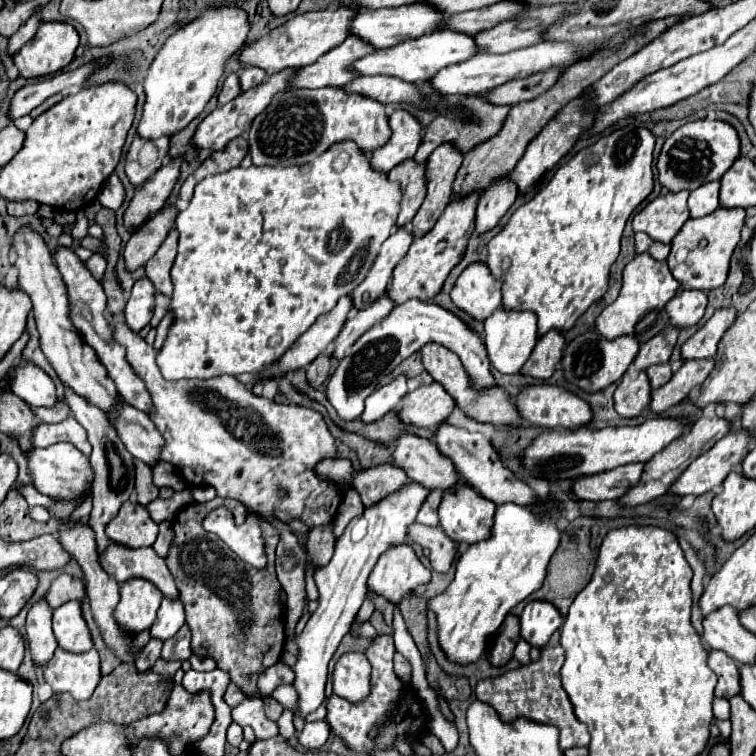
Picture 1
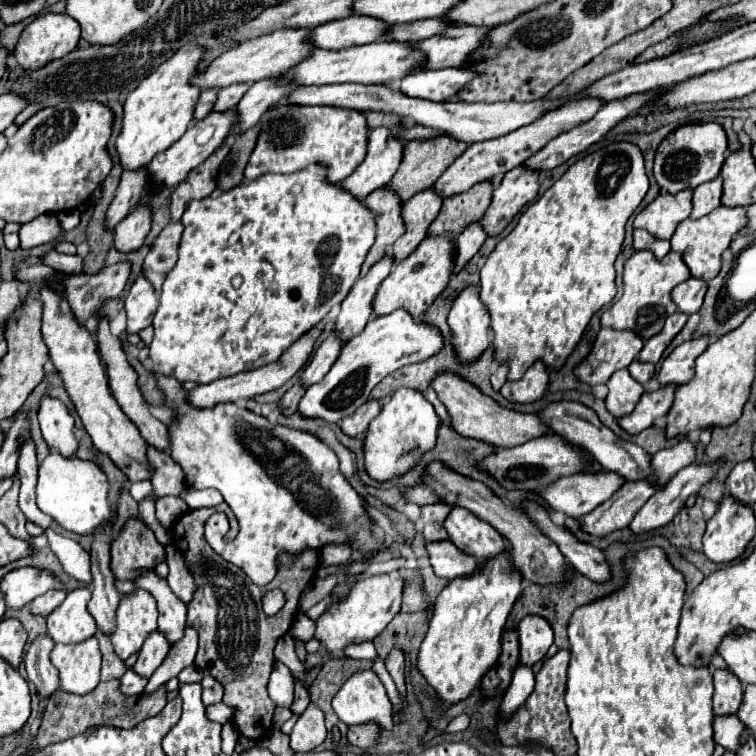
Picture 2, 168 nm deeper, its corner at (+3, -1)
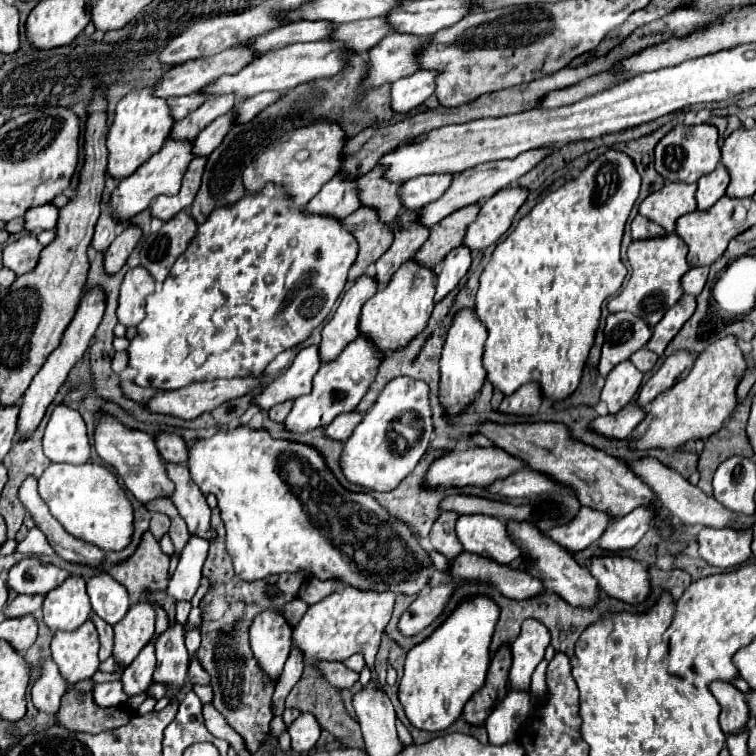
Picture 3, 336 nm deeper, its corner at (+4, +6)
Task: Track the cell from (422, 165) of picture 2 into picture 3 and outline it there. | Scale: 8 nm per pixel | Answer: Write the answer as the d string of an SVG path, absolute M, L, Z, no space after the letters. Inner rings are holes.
M374 168L360 176L358 188L362 206L376 208L382 222L392 222L400 214L402 202L398 202L398 186L394 186L394 182L386 182L386 178L382 178L382 170Z

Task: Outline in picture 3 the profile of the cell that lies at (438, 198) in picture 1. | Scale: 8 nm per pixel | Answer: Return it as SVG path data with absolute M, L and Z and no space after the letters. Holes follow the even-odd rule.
M414 210L402 212L402 222L406 222L406 226L394 232L394 244L376 262L376 280L380 284L386 284L402 262L414 258L416 250L424 244L428 236L426 226L418 226L418 222L414 222L412 216L414 216Z

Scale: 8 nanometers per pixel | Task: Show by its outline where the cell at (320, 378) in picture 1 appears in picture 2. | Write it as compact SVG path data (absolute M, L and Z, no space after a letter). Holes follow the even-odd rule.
M301 383L293 385L293 387L281 397L281 413L283 413L283 415L293 415L293 413L297 411L297 405L299 405L303 393L305 393L305 387L303 387Z

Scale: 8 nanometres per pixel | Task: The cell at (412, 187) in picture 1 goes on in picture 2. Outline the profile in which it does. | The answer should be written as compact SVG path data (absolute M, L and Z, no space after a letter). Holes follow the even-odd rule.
M377 189L367 197L365 207L375 213L377 225L377 239L361 267L361 277L387 253L387 247L393 245L403 235L403 219L401 219L401 205L387 193L387 189Z

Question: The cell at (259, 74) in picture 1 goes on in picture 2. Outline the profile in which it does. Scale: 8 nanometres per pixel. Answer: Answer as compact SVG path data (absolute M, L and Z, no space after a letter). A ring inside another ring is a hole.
M241 83L241 85L231 85L231 87L227 87L227 89L219 89L213 111L223 113L223 111L227 111L227 109L233 109L233 107L241 101L241 97L243 97L243 93L245 93L247 89L249 89L249 85L243 85L243 83Z

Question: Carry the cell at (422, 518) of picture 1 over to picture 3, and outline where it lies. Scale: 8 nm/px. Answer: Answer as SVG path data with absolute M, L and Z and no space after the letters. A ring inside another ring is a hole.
M440 512L440 516L436 518L430 530L430 544L434 546L434 550L444 554L448 560L456 558L464 550L454 532L456 518L458 518L456 512Z

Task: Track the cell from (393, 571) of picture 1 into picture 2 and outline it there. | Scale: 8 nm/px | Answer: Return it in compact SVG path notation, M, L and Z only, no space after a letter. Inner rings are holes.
M375 575L357 581L343 601L331 603L323 611L323 615L315 621L315 639L325 647L327 653L343 651L351 643L373 641L399 613L401 595L403 595L403 581L397 575Z

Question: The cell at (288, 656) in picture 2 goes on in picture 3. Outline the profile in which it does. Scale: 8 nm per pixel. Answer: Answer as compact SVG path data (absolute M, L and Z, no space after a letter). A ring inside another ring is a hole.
M302 712L290 726L288 734L292 738L292 750L294 752L308 752L316 740L320 738L320 724L314 714Z

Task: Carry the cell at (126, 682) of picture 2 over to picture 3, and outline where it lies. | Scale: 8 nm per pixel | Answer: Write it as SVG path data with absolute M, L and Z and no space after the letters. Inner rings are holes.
M114 680L114 682L102 682L94 686L94 702L102 708L108 706L118 706L124 704L128 700L128 694L122 690L122 682Z

